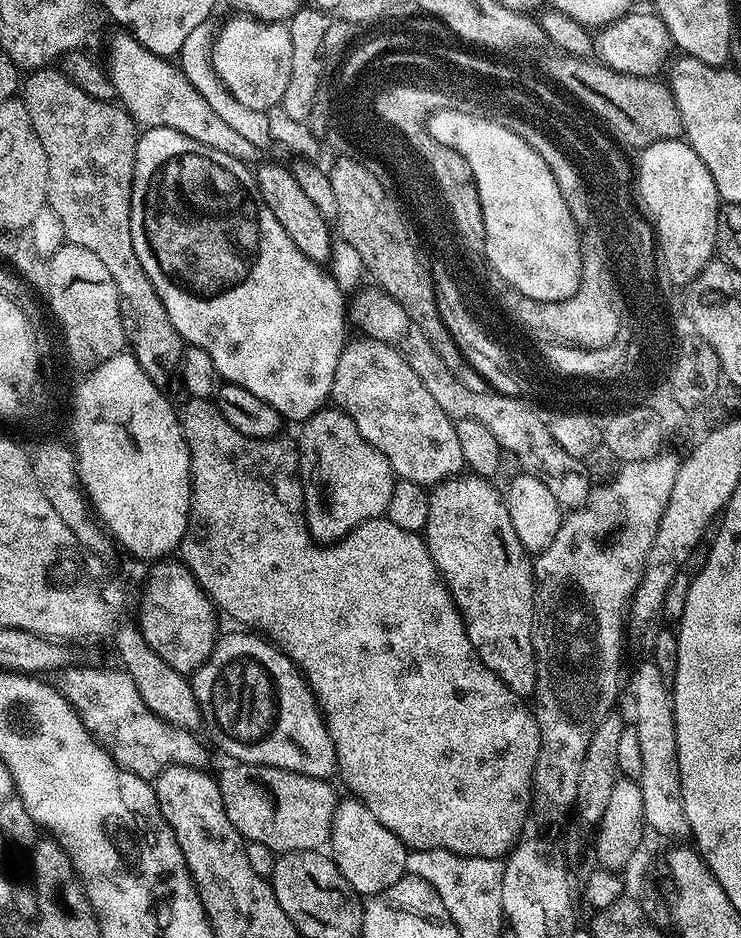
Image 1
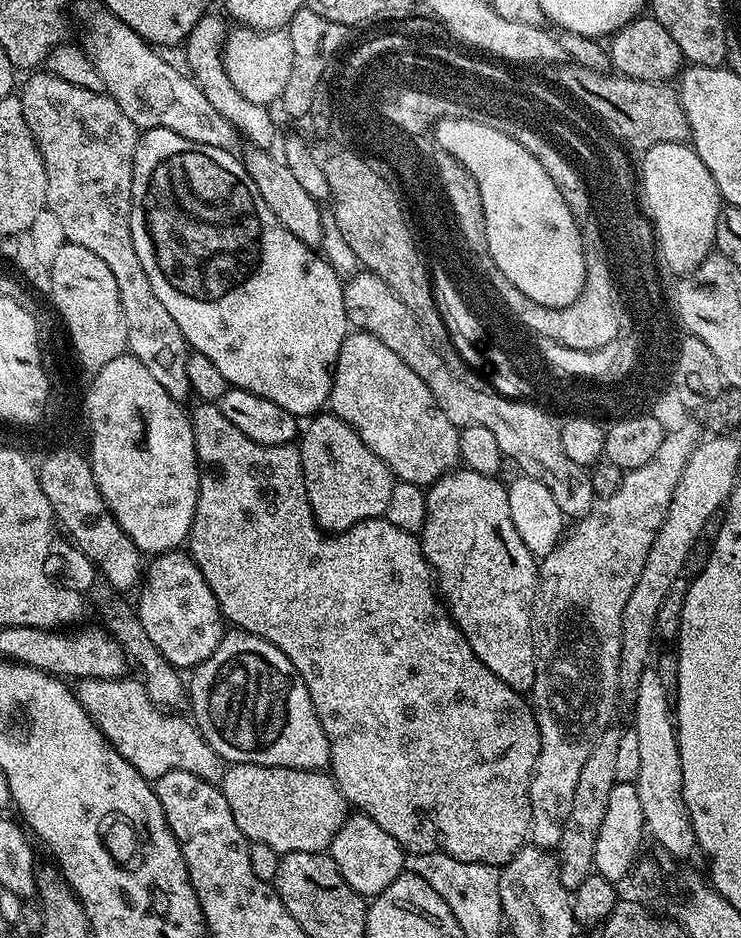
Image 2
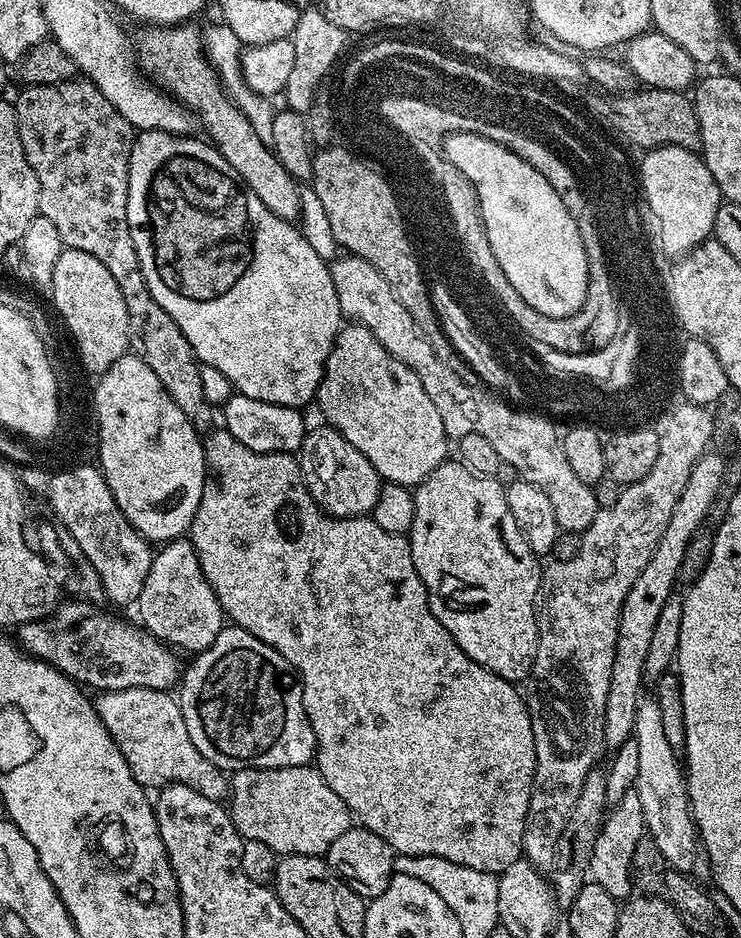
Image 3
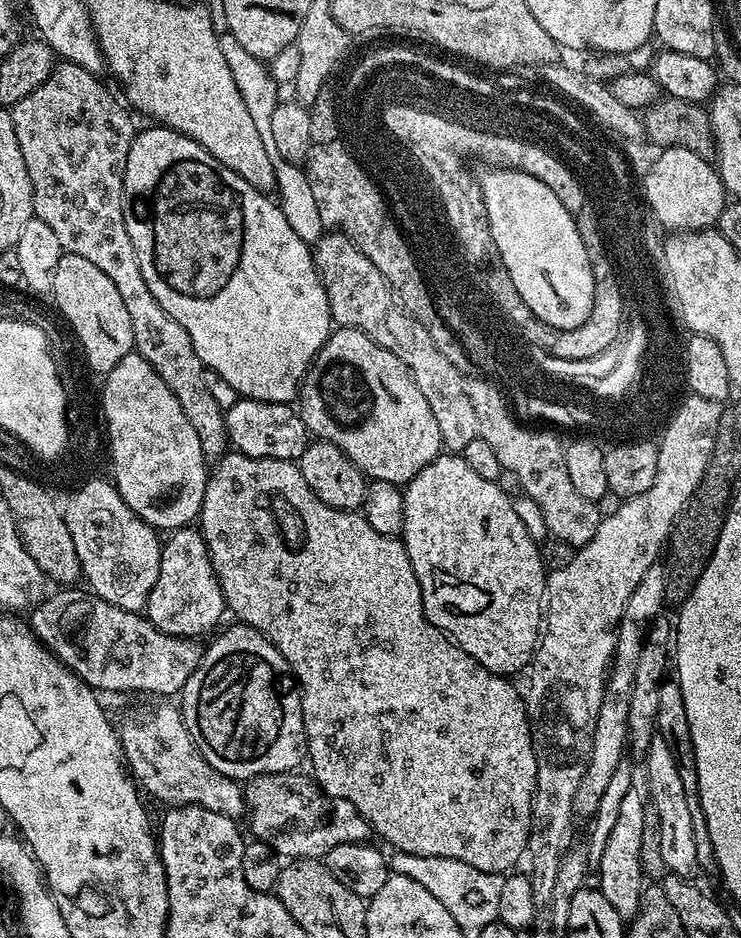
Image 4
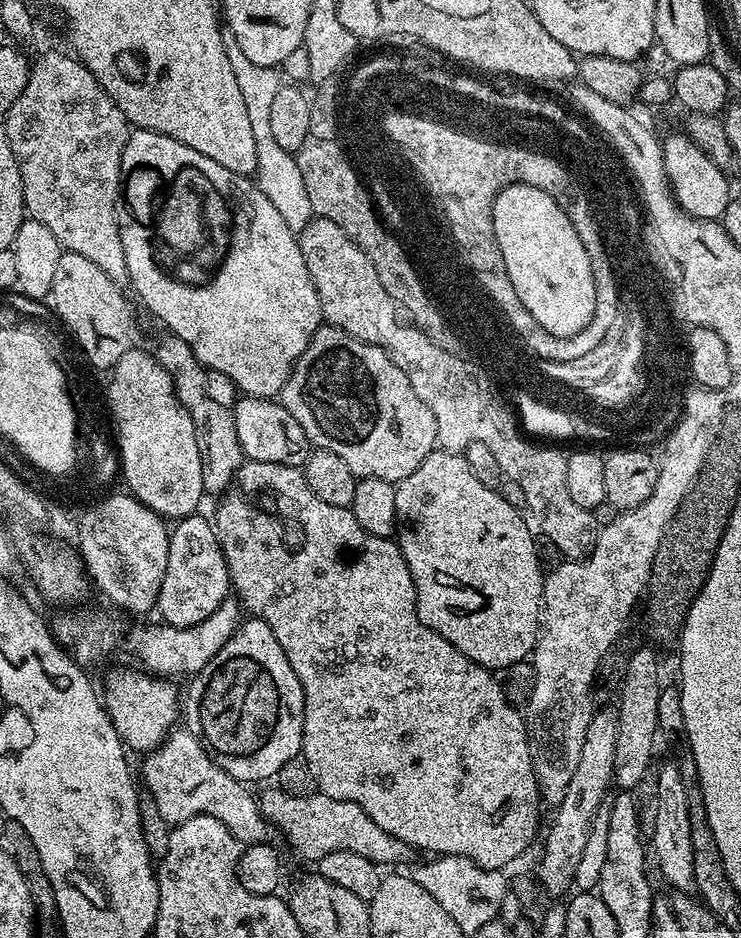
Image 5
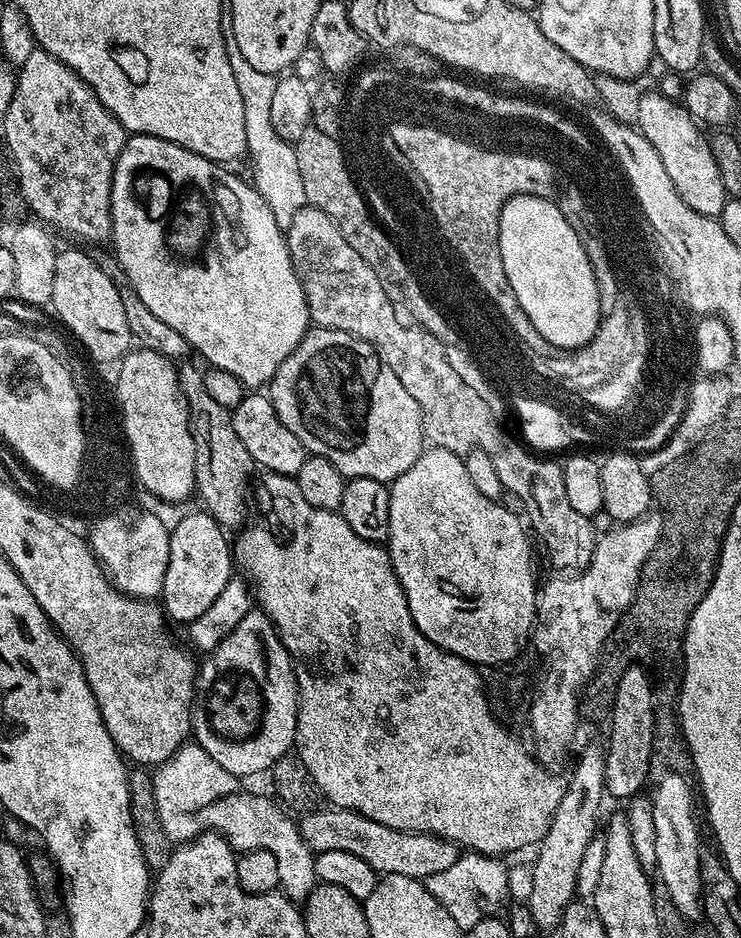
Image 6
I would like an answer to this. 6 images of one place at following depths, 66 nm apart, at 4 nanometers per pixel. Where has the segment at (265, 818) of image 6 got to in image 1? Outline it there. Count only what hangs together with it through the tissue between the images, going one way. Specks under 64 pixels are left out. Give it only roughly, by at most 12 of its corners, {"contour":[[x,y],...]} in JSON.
{"contour":[[68,666],[59,692],[117,766],[149,782],[204,768],[196,734],[158,718],[134,678]]}

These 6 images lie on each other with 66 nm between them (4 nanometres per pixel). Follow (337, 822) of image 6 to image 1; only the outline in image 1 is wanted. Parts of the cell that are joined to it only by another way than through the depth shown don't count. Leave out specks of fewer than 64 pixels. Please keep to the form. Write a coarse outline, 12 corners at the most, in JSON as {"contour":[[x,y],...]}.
{"contour":[[265,764],[218,772],[226,818],[277,854],[329,843],[328,780]]}

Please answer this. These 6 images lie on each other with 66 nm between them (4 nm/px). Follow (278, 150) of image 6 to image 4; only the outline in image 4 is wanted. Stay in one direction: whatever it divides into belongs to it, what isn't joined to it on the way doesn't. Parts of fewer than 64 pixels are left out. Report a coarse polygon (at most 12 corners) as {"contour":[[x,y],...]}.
{"contour":[[231,34],[222,54],[273,156],[275,195],[290,230],[315,245],[326,229],[303,167],[278,156],[270,122],[277,83]]}

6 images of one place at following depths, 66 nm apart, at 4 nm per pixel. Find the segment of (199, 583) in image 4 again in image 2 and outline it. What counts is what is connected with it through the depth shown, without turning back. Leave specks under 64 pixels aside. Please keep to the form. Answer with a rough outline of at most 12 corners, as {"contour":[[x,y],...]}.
{"contour":[[184,550],[153,555],[137,616],[158,654],[195,670],[226,621]]}

